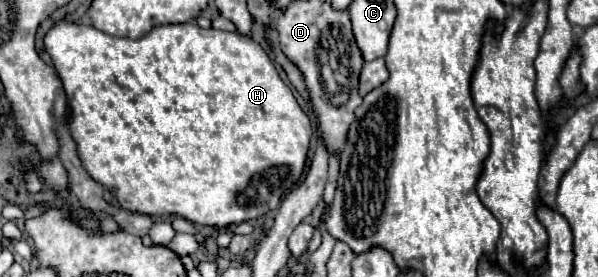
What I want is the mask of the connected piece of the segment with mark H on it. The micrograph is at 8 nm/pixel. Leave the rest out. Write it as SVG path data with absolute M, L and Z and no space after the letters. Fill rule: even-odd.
M62 19L54 27L50 27L50 31L44 37L44 45L48 55L52 57L54 71L58 73L66 93L66 107L68 107L66 127L72 139L76 141L78 157L88 175L96 183L104 185L118 199L122 209L144 215L178 215L196 225L228 227L228 225L238 225L242 221L258 219L264 213L278 209L280 197L284 197L284 193L300 179L306 165L306 153L310 147L312 121L300 109L300 105L292 95L292 89L280 79L276 67L254 39L244 37L236 31L228 33L218 29L202 29L196 23L158 25L140 39L120 39L104 31L98 31L92 25L78 25Z

